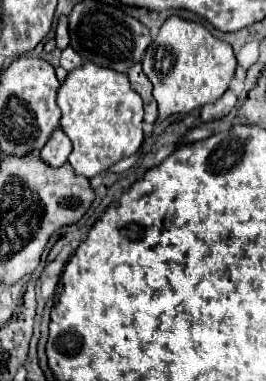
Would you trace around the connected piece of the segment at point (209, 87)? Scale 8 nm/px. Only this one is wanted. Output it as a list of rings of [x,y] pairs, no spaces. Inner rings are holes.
[[[171,16],[161,26],[143,58],[143,72],[153,84],[153,96],[159,104],[159,118],[179,112],[193,112],[211,104],[227,90],[237,62],[229,42],[217,40],[203,24]]]

